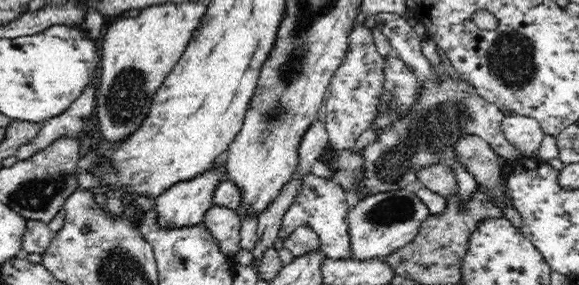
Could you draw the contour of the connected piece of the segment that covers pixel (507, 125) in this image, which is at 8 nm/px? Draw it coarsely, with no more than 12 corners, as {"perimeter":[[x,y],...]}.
{"perimeter":[[513,114],[502,134],[525,157],[534,157],[544,138],[533,117]]}

